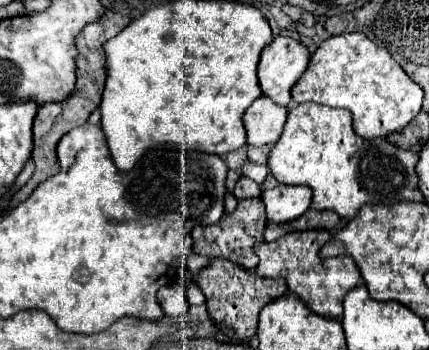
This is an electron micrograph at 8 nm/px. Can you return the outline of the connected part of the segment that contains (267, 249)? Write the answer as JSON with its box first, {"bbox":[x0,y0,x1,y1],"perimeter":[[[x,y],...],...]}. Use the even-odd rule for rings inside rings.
{"bbox":[254,229,362,319],"perimeter":[[[312,229],[312,231],[286,233],[284,237],[272,241],[272,243],[266,243],[266,241],[256,243],[254,253],[260,257],[256,273],[260,277],[282,277],[282,279],[286,279],[288,289],[292,293],[300,295],[314,313],[318,313],[322,317],[338,319],[338,317],[342,317],[344,295],[350,289],[360,285],[362,275],[360,275],[360,269],[358,269],[356,261],[348,255],[320,259],[318,251],[330,239],[332,239],[330,231]]]}

